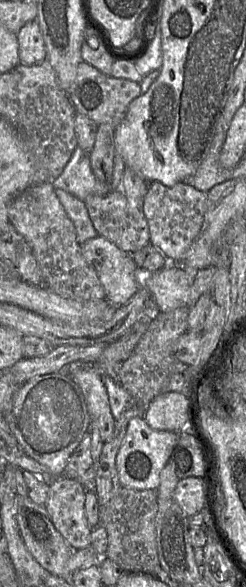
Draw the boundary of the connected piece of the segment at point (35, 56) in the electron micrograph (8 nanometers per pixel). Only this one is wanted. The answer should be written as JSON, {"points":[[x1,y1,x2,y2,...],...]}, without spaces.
{"points":[[36,19,18,31,17,41,20,64,33,66,46,60,45,43]]}

